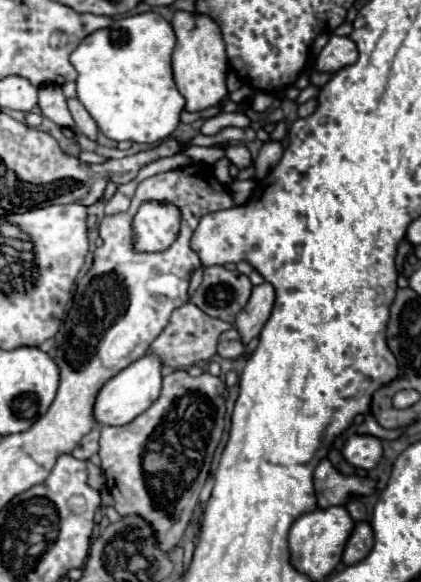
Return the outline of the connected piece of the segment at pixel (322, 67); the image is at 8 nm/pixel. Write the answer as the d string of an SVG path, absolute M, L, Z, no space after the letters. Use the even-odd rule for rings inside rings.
M332 35L328 39L326 47L316 57L314 67L316 67L316 71L322 71L322 73L336 73L342 67L356 63L356 59L358 59L358 51L356 51L354 41L350 37Z

